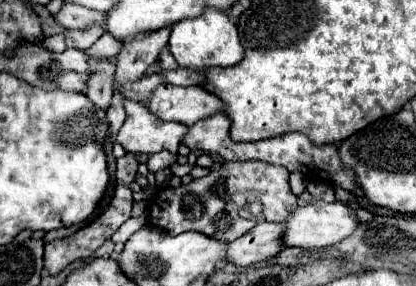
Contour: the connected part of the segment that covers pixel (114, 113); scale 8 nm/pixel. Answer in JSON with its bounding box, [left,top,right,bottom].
[107,90,125,140]

